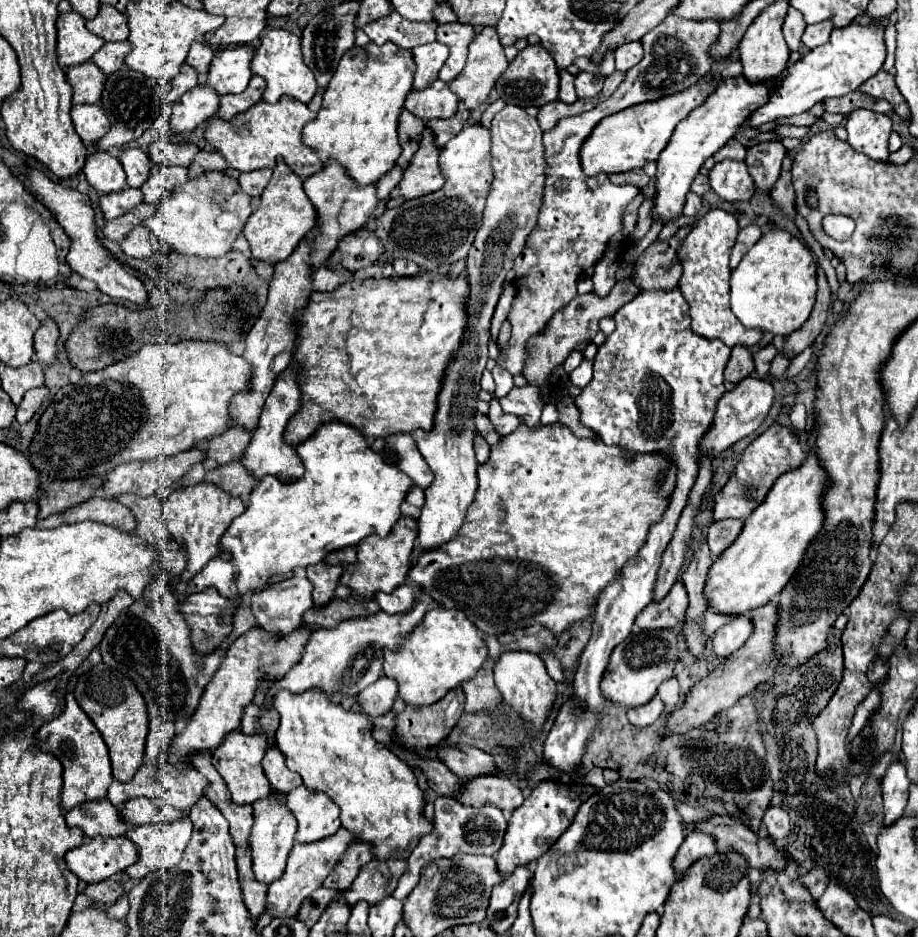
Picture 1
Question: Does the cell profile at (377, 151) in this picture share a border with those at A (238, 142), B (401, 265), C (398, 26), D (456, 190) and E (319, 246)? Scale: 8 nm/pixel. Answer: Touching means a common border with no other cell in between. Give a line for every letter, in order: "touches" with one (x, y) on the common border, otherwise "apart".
A: touches (307, 145)
B: apart
C: touches (391, 42)
D: apart
E: touches (348, 174)

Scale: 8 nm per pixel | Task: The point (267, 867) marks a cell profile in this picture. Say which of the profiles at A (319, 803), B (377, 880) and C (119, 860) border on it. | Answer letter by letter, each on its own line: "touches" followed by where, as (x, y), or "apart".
A: touches (294, 817)
B: apart
C: apart

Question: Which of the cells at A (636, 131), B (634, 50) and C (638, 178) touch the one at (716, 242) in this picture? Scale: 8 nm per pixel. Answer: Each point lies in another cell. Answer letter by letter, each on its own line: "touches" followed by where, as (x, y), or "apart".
A: apart
B: apart
C: apart

